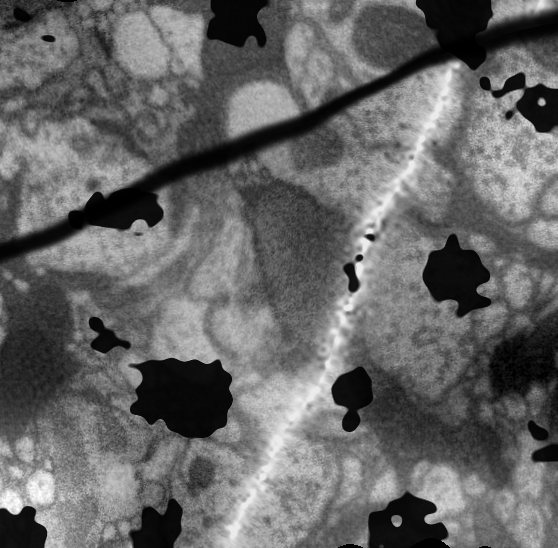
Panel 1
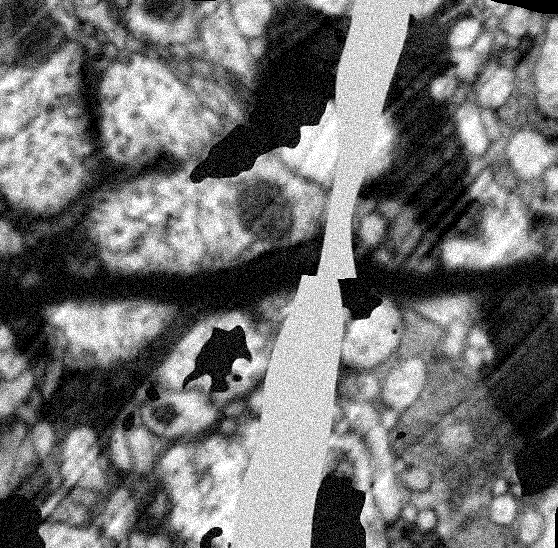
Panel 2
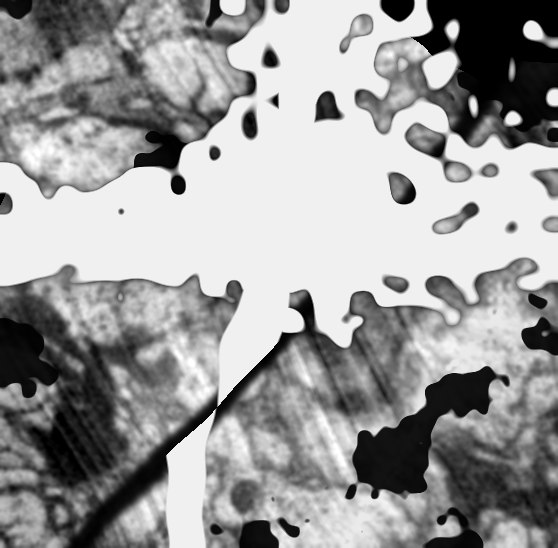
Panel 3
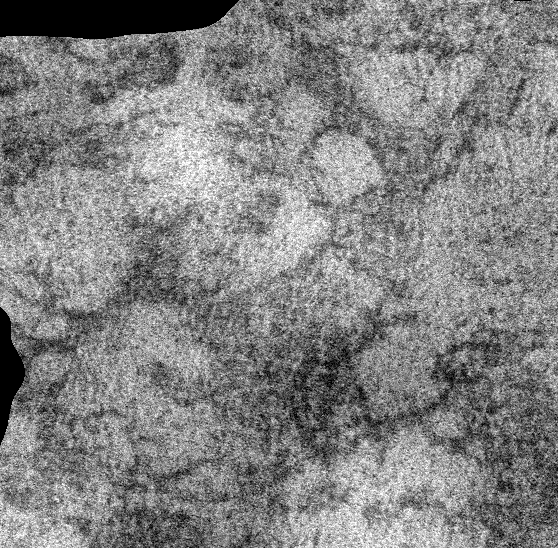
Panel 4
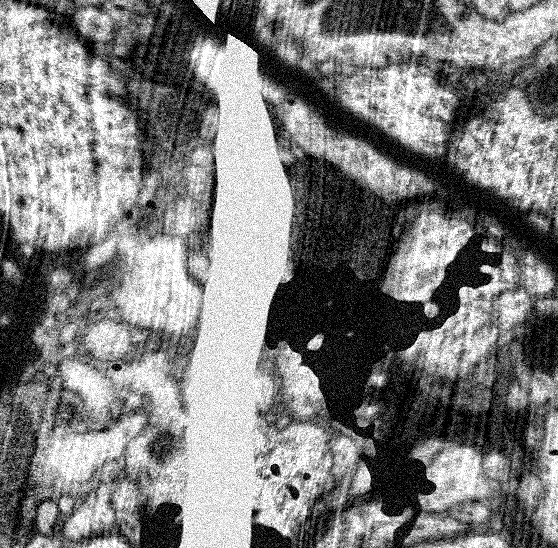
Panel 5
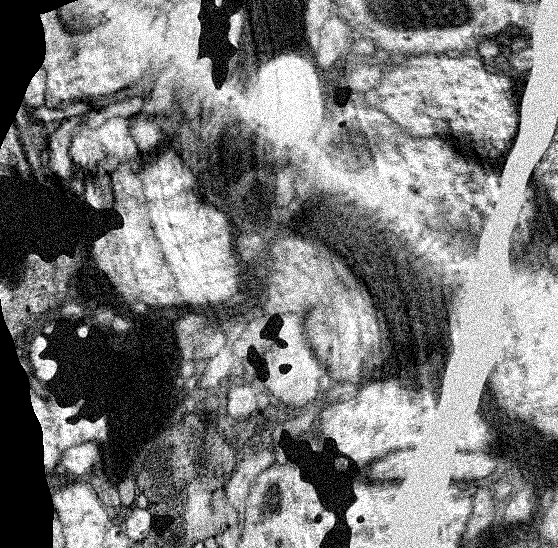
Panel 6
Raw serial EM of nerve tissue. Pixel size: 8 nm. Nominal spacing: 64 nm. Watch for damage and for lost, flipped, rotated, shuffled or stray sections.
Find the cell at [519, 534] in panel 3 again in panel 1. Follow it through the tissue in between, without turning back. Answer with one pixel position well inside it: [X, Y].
[440, 496]

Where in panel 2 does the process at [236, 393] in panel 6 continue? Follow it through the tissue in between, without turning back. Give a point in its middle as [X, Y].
[402, 385]

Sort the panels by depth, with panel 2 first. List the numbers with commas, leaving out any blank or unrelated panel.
2, 6, 1, 5, 3, 4

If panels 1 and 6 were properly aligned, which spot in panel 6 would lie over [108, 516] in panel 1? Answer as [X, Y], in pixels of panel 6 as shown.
[194, 540]

